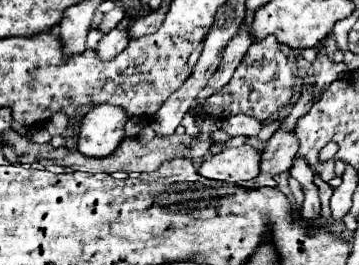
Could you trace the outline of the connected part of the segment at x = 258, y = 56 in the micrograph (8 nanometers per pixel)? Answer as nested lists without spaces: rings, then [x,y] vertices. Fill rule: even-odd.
[[[268,35],[262,41],[254,41],[244,59],[240,61],[240,65],[236,67],[230,83],[224,85],[214,95],[210,95],[202,105],[198,105],[196,115],[224,119],[228,115],[242,113],[248,117],[256,117],[258,121],[266,121],[280,113],[282,109],[286,109],[286,105],[290,103],[294,95],[292,87],[296,83],[296,71],[298,67],[294,49],[278,43],[274,35]]]

